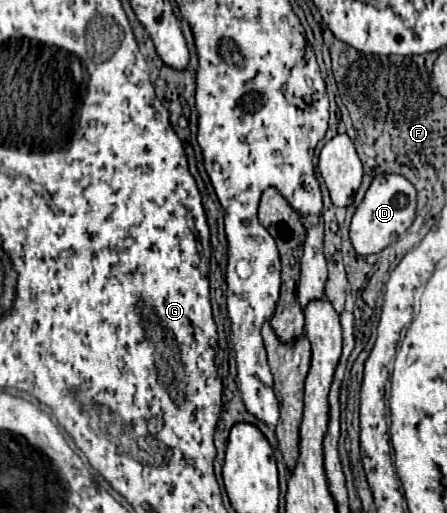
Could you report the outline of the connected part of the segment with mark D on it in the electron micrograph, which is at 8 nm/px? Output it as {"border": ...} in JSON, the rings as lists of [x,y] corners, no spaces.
{"border":[[[398,173],[378,175],[374,177],[370,189],[366,191],[364,201],[356,209],[350,223],[350,241],[358,255],[370,255],[382,251],[388,243],[396,241],[400,233],[404,233],[416,215],[416,189],[414,185]]]}

